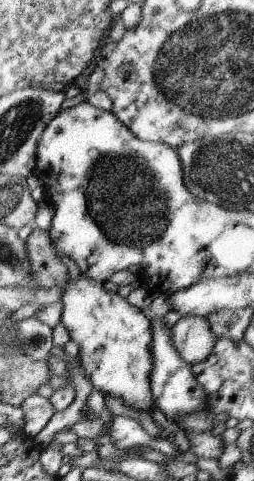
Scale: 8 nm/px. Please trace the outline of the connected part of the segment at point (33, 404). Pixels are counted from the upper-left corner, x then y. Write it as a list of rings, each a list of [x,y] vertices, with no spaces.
[[[36,393],[28,396],[20,404],[20,410],[22,410],[24,418],[24,425],[21,427],[23,436],[32,438],[44,428],[55,413],[53,407],[49,404],[49,400],[38,396]]]

